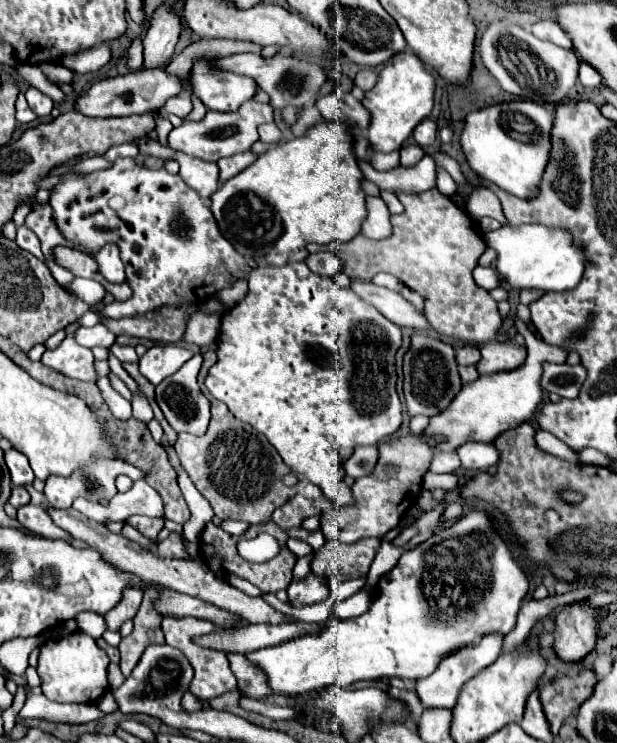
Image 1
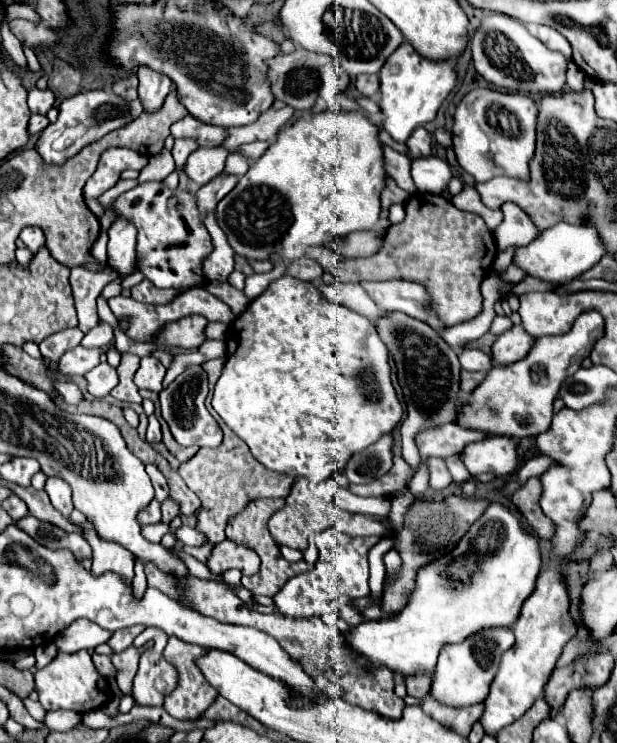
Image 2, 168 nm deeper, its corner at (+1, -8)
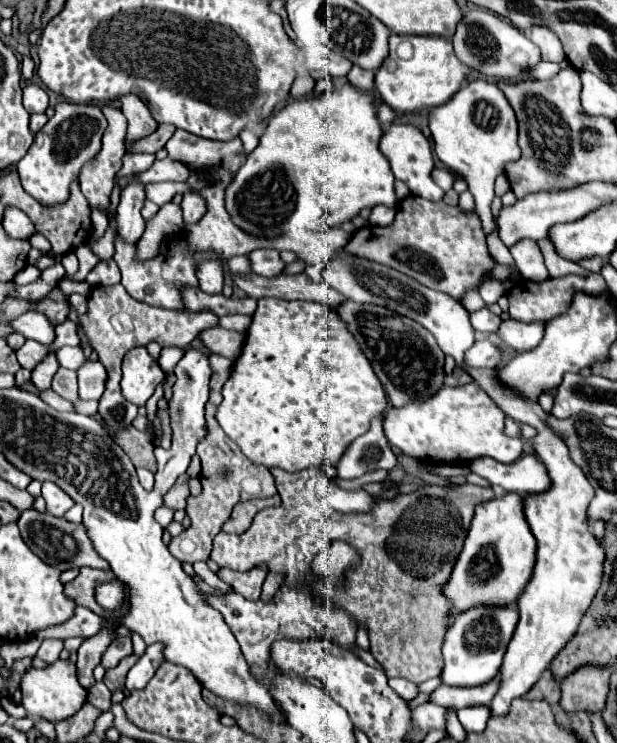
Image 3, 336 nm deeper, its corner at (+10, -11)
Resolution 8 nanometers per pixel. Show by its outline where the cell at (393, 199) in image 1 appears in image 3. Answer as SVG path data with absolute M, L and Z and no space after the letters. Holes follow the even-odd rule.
M376 205L376 207L372 207L372 213L368 217L368 223L370 225L386 227L386 225L390 225L394 221L394 215L396 215L396 209L384 207L384 205Z

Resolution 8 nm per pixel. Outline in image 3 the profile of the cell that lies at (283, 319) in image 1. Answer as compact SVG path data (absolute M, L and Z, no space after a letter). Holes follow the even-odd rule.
M274 297L258 299L258 309L254 313L252 327L248 329L248 339L244 343L242 355L234 363L232 377L226 381L226 387L224 387L222 395L224 395L224 401L218 407L216 419L220 423L220 427L224 429L224 433L234 443L238 443L238 447L242 449L242 453L246 457L250 457L254 463L262 463L266 467L282 467L286 471L302 471L306 467L318 467L324 461L330 461L332 465L336 465L338 459L344 455L346 447L356 437L360 437L362 433L368 431L370 419L374 415L382 413L388 407L386 393L382 389L382 383L374 375L374 371L370 367L370 361L366 359L366 355L362 355L358 343L354 343L354 337L346 331L346 325L338 319L338 315L334 313L334 309L330 309L328 305L322 305L322 303L314 303L314 301L284 301L284 299L274 299Z

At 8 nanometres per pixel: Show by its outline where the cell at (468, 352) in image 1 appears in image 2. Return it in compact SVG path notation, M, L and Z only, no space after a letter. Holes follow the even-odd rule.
M463 348L459 352L459 362L461 362L461 368L469 370L469 372L475 372L475 370L489 372L493 368L489 354L485 354L481 350L471 350L471 348Z

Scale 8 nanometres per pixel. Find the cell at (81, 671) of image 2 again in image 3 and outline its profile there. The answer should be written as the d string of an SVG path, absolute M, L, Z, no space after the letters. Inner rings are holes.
M58 659L46 669L28 669L22 677L20 691L22 691L22 705L28 711L28 715L30 717L38 715L52 723L68 719L86 701L86 691L80 687L76 677L76 665L62 659Z

